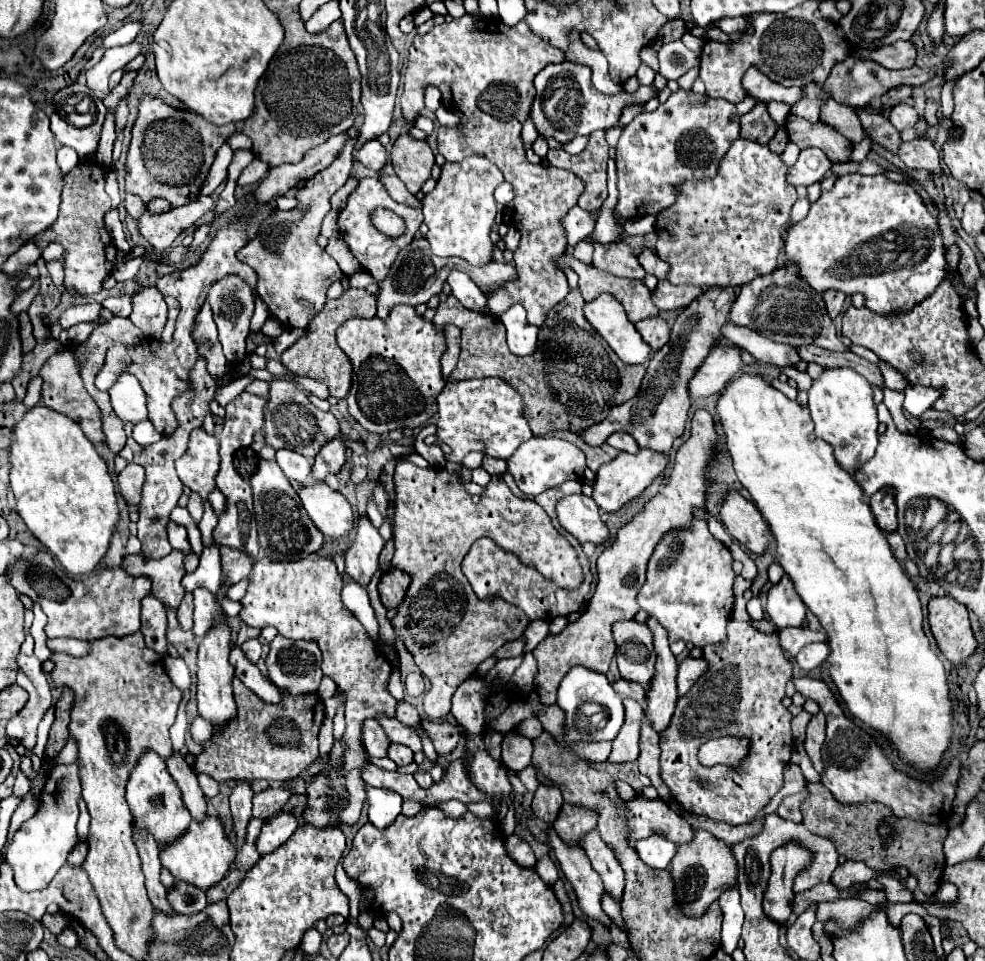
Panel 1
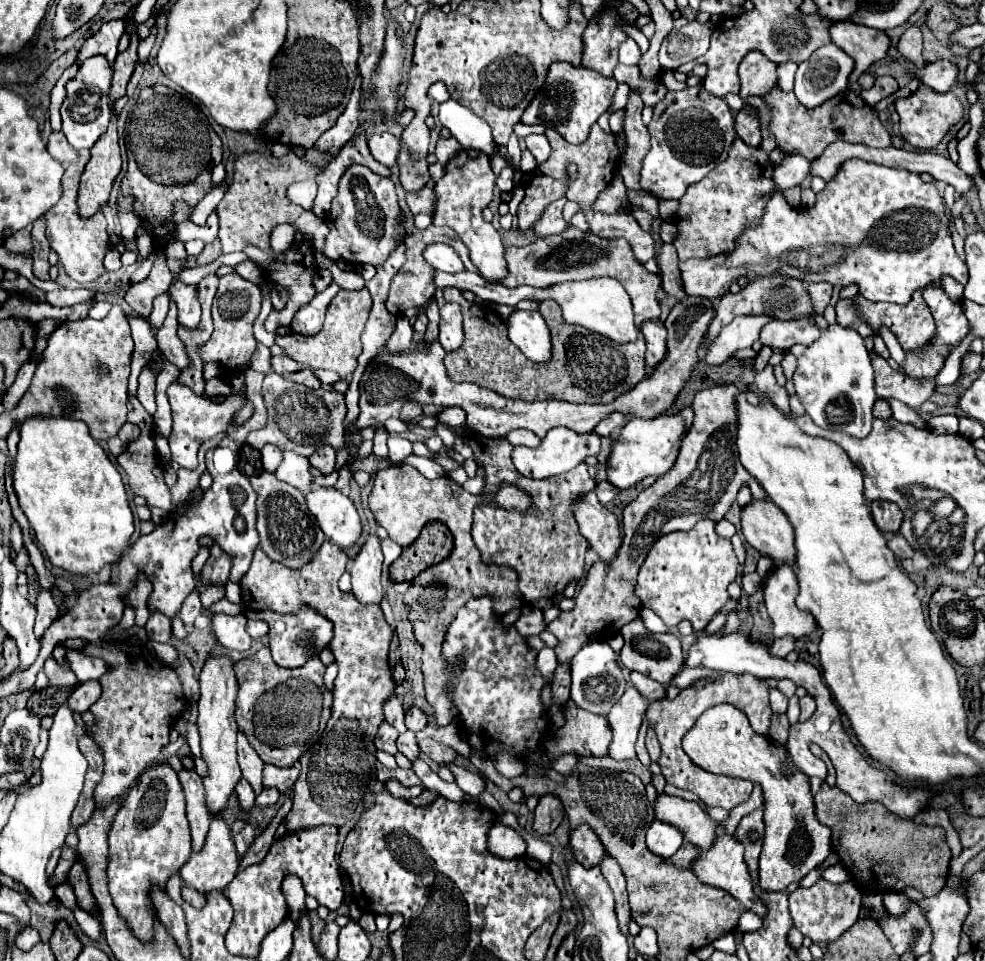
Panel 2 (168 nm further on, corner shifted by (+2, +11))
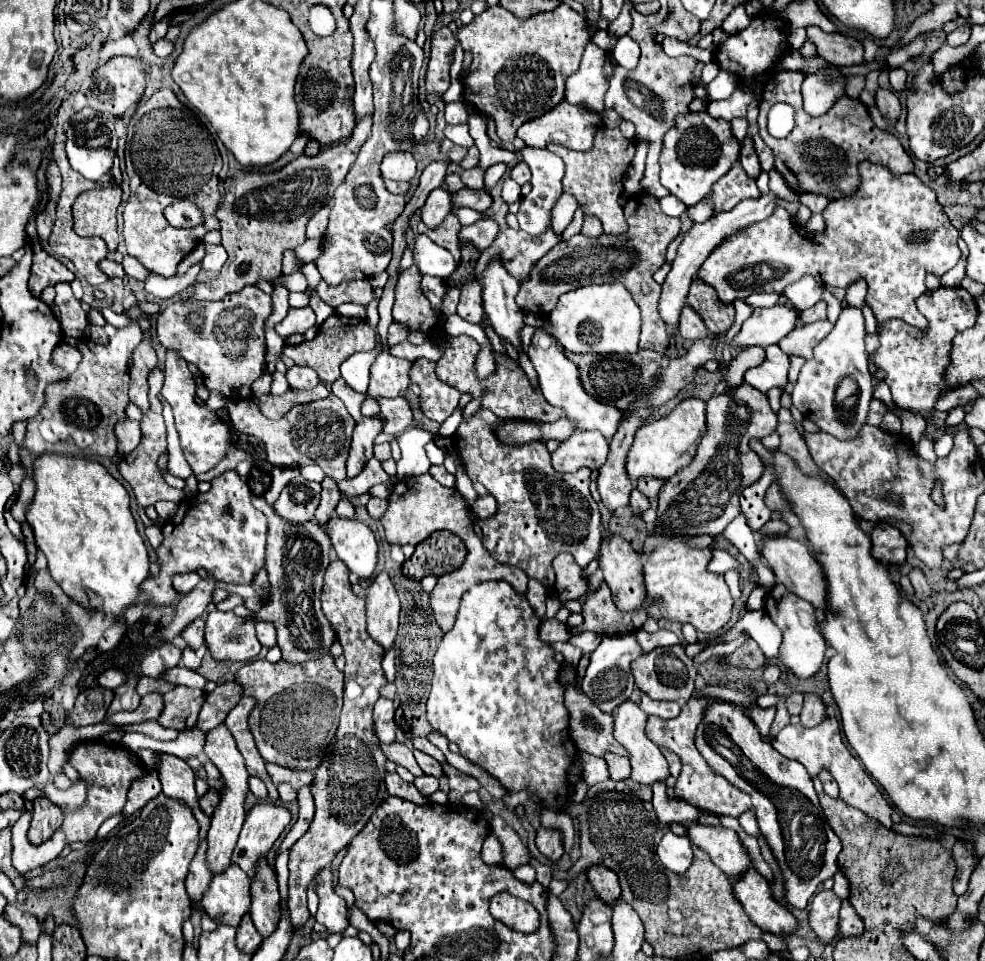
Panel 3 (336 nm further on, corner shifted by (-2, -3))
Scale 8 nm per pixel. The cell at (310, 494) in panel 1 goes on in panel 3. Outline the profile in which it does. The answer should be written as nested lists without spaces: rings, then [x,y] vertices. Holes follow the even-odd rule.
[[[334,516],[326,524],[326,532],[348,570],[360,578],[370,578],[378,562],[378,544],[372,530],[358,520]]]

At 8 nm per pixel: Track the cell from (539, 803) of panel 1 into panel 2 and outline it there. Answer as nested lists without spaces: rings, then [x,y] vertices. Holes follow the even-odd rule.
[[[542,796],[534,810],[534,830],[538,834],[552,834],[564,820],[564,806],[556,796]]]

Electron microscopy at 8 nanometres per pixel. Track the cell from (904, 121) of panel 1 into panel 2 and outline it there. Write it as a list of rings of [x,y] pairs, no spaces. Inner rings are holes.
[[[920,84],[916,92],[902,96],[894,102],[896,112],[900,114],[900,134],[902,138],[916,148],[934,148],[946,136],[946,132],[964,118],[964,106],[954,92],[940,94],[934,88]]]

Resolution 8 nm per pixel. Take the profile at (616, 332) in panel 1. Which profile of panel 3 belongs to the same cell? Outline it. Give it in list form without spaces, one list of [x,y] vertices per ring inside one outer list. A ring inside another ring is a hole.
[[[590,284],[560,296],[556,308],[550,312],[552,336],[568,352],[594,352],[594,354],[636,354],[640,334],[640,310],[630,292],[622,284]]]

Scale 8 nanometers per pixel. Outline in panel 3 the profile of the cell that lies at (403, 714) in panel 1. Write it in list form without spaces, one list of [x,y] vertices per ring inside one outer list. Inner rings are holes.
[[[412,736],[412,744],[414,744],[416,750],[430,754],[430,756],[436,758],[438,762],[446,762],[446,760],[444,760],[444,754],[442,754],[434,744],[430,744],[428,738],[424,738],[424,736]]]

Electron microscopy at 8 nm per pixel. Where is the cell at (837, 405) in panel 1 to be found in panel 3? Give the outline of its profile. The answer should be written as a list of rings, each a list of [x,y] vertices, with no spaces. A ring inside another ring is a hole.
[[[846,306],[834,326],[834,330],[826,336],[826,340],[814,348],[814,356],[806,360],[800,370],[800,376],[794,384],[792,404],[804,414],[804,418],[812,420],[822,432],[832,434],[838,440],[856,440],[860,438],[860,430],[868,418],[868,406],[874,398],[872,376],[868,370],[868,352],[864,344],[864,318],[860,308]],[[844,378],[852,378],[858,384],[854,396],[836,406],[836,388]]]

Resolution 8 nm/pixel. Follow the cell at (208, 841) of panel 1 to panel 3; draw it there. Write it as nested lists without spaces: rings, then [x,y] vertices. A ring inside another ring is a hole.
[[[230,864],[224,872],[212,876],[200,904],[212,920],[238,926],[240,918],[250,910],[248,874],[240,866]]]

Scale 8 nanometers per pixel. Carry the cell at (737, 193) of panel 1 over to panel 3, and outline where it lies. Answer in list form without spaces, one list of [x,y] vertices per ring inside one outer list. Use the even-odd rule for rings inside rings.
[[[736,162],[728,174],[724,174],[710,192],[710,202],[714,206],[714,216],[718,212],[732,210],[740,200],[756,198],[760,196],[760,190],[756,186],[756,180],[750,178],[744,168]]]

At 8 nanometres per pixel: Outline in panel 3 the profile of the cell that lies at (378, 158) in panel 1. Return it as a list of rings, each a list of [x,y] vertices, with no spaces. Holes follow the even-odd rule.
[[[388,152],[380,164],[380,170],[384,178],[410,182],[416,174],[416,160],[410,152]]]

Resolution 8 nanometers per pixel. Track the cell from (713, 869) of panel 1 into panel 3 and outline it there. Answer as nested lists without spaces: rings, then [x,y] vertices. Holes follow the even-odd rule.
[[[748,868],[740,878],[734,878],[732,892],[750,920],[764,932],[790,934],[796,928],[796,918],[782,904],[770,898],[768,882],[756,868]]]

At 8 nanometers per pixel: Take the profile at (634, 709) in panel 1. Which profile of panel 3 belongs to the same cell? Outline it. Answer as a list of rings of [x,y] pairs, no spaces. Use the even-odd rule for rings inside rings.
[[[624,702],[616,716],[614,716],[614,738],[624,746],[624,750],[628,752],[628,760],[632,764],[632,774],[630,778],[640,782],[640,784],[654,784],[658,780],[666,780],[668,778],[668,764],[660,752],[660,748],[648,740],[644,728],[646,728],[646,714],[640,710],[638,704],[634,702]]]

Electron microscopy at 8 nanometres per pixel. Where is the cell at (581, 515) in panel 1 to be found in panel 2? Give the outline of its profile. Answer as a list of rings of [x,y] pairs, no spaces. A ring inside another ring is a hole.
[[[594,492],[586,494],[582,500],[576,500],[574,512],[580,534],[590,542],[590,548],[602,562],[610,562],[622,546],[618,518],[598,502]]]

